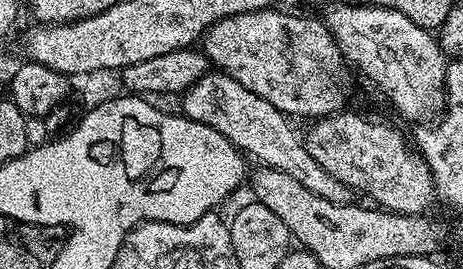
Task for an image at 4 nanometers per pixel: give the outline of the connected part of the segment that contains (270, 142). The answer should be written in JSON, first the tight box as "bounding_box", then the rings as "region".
{"bounding_box":[180,70,355,204],"region":[[[210,70],[199,78],[185,92],[180,93],[180,111],[189,119],[211,126],[219,130],[242,153],[254,156],[266,168],[283,170],[283,174],[291,174],[295,182],[307,186],[311,194],[319,194],[319,198],[327,198],[327,202],[347,204],[354,199],[355,193],[352,188],[339,182],[305,148],[304,139],[292,128],[290,117],[284,112],[275,110],[267,98],[259,98],[259,94],[251,94],[247,86],[239,86],[235,78],[231,78],[226,72]]]}

